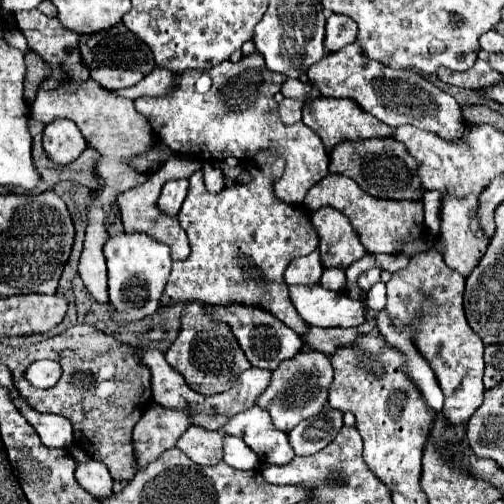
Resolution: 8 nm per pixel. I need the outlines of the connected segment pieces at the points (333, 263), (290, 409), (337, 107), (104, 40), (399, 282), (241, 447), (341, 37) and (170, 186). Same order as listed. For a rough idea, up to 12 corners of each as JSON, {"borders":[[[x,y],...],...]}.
{"borders":[[[333,207],[309,211],[323,267],[365,255],[351,221]],[[321,351],[281,361],[257,405],[289,433],[327,407]],[[317,97],[303,123],[327,153],[341,141],[391,137],[351,99]],[[123,23],[79,35],[91,71],[119,67],[149,73],[149,47]],[[439,243],[387,281],[449,423],[483,403],[485,344]],[[223,435],[223,459],[235,469],[255,469],[257,455],[239,437]],[[347,15],[327,19],[325,49],[339,51],[357,39],[357,23]],[[187,179],[167,181],[159,207],[177,215],[187,195]]]}

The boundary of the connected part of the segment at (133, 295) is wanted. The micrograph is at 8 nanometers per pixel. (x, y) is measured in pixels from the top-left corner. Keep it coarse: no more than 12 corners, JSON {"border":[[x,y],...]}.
{"border":[[147,233],[105,241],[115,319],[159,307],[171,249]]}

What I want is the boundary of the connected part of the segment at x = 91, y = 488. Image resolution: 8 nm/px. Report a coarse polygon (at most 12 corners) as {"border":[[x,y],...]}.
{"border":[[97,459],[77,463],[75,479],[93,497],[113,493],[113,479]]}

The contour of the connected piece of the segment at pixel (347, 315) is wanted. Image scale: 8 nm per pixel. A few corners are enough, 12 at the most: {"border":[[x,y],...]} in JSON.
{"border":[[321,285],[289,287],[315,327],[359,327],[365,305]]}

